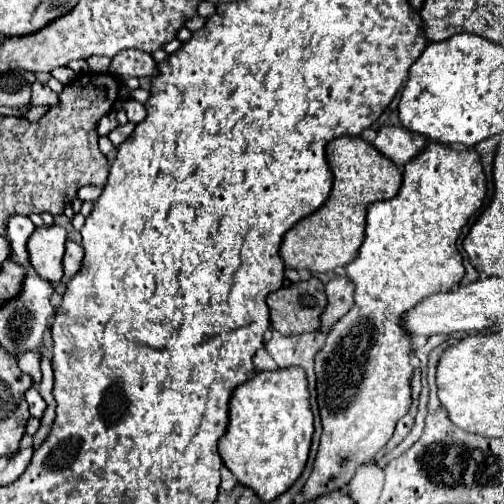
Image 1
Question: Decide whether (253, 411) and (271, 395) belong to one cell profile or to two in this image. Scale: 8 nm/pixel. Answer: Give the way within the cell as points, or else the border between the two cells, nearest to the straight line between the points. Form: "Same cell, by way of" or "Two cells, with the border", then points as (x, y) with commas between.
Same cell, by way of (264, 403)

